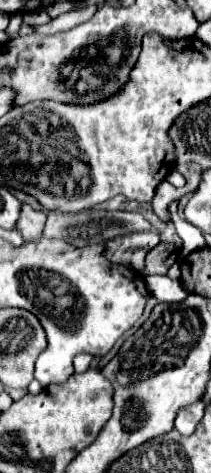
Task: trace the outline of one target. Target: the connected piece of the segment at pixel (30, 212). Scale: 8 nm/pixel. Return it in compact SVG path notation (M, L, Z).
M22 205L18 231L22 233L24 241L38 241L42 237L44 223L46 223L46 215L42 211L32 209L30 205Z

